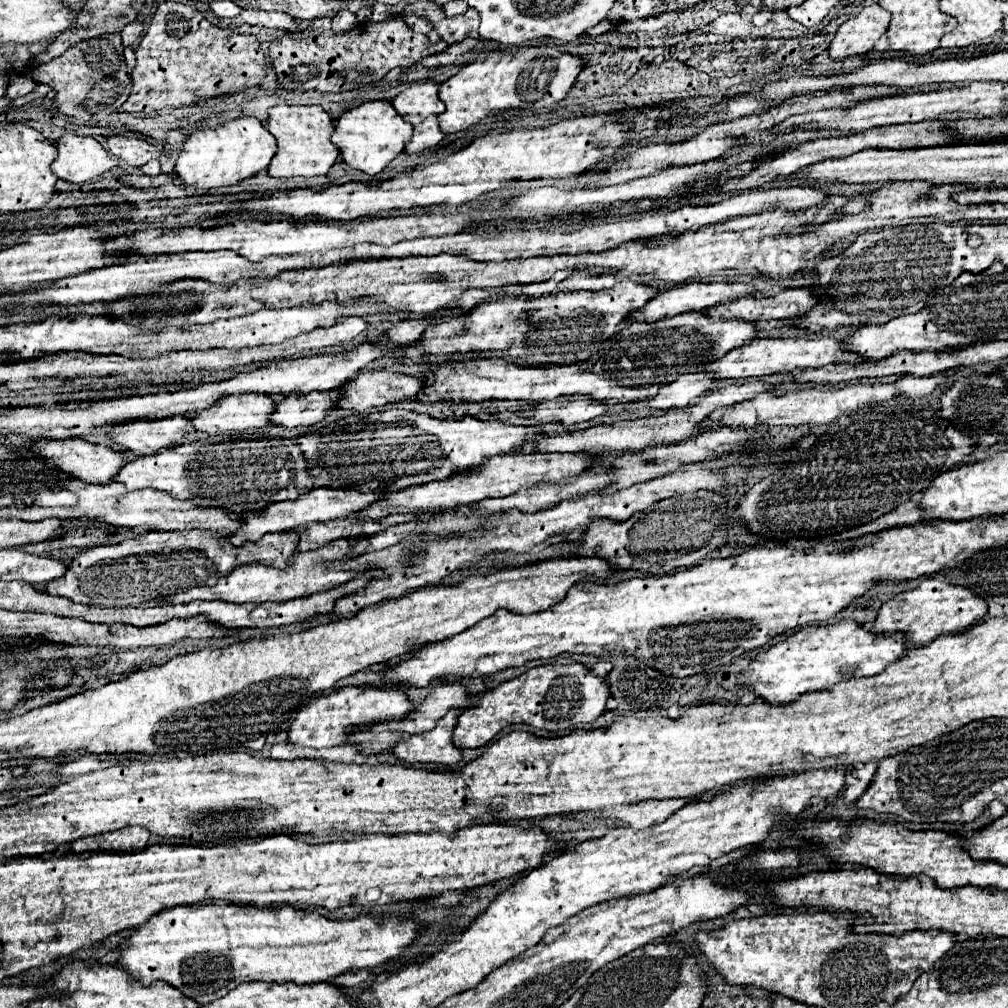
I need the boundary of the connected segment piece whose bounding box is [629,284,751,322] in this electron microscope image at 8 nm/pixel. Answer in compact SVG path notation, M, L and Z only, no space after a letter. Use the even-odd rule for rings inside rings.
M679 284L659 292L639 312L631 312L629 320L655 322L671 318L683 312L703 312L715 304L749 296L751 286L747 284Z

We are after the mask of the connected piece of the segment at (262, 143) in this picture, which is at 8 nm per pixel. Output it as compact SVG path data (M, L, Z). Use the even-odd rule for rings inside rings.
M239 118L217 128L199 128L193 132L175 162L175 174L185 186L195 186L207 194L217 194L223 186L235 186L245 178L265 170L277 150L275 138L257 118Z

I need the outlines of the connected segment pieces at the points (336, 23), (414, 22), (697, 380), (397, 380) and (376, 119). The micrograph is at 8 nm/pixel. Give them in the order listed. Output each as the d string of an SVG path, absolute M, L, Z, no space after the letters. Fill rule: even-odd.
M341 10L341 12L337 12L335 18L333 18L333 30L335 30L335 32L347 32L347 30L351 30L355 24L357 24L357 18L355 18L355 14L349 12L349 10Z
M405 16L405 24L411 26L411 30L421 32L421 34L427 34L427 32L433 30L433 26L431 26L429 20L425 20L425 18L417 18L417 16Z
M707 372L699 374L683 374L675 382L663 386L655 398L649 398L649 406L657 410L669 410L669 408L685 408L691 404L693 398L713 390L715 380Z
M361 372L355 380L349 380L339 388L337 408L383 408L399 400L415 400L423 382L413 376L395 372Z
M365 102L353 110L347 110L337 122L331 142L339 146L339 158L365 174L379 174L395 156L405 148L405 142L411 138L413 126L397 114L391 102Z

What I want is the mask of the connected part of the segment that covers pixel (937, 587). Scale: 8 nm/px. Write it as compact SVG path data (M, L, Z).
M925 578L919 588L897 594L893 600L885 602L875 618L871 632L875 634L903 632L907 644L925 646L941 634L957 634L971 628L985 614L987 614L987 602L981 596L977 596L973 590L967 590L963 586L953 586L937 578Z

